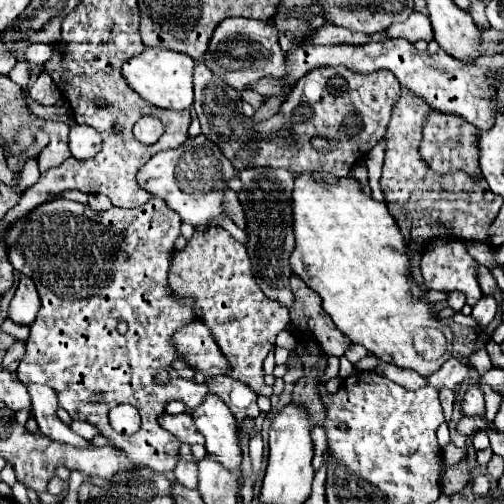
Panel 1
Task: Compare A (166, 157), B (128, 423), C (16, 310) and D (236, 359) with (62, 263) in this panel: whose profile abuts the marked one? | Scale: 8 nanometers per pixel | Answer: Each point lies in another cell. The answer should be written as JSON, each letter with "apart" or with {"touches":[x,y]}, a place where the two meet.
{"A":{"touches":[168,206]},"B":{"touches":[112,425]},"C":{"touches":[37,293]},"D":{"touches":[171,290]}}

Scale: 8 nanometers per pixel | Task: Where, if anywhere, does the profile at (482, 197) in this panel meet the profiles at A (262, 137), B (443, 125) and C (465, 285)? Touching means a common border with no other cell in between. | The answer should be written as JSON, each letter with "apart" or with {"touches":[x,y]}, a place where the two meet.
{"A":{"touches":[392,111]},"B":{"touches":[431,168]},"C":{"touches":[442,242]}}

